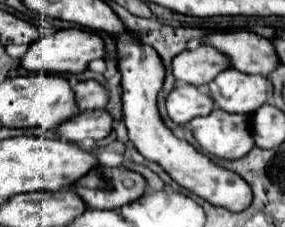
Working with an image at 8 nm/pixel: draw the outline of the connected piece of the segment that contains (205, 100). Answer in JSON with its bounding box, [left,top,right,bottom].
[165,83,213,125]

